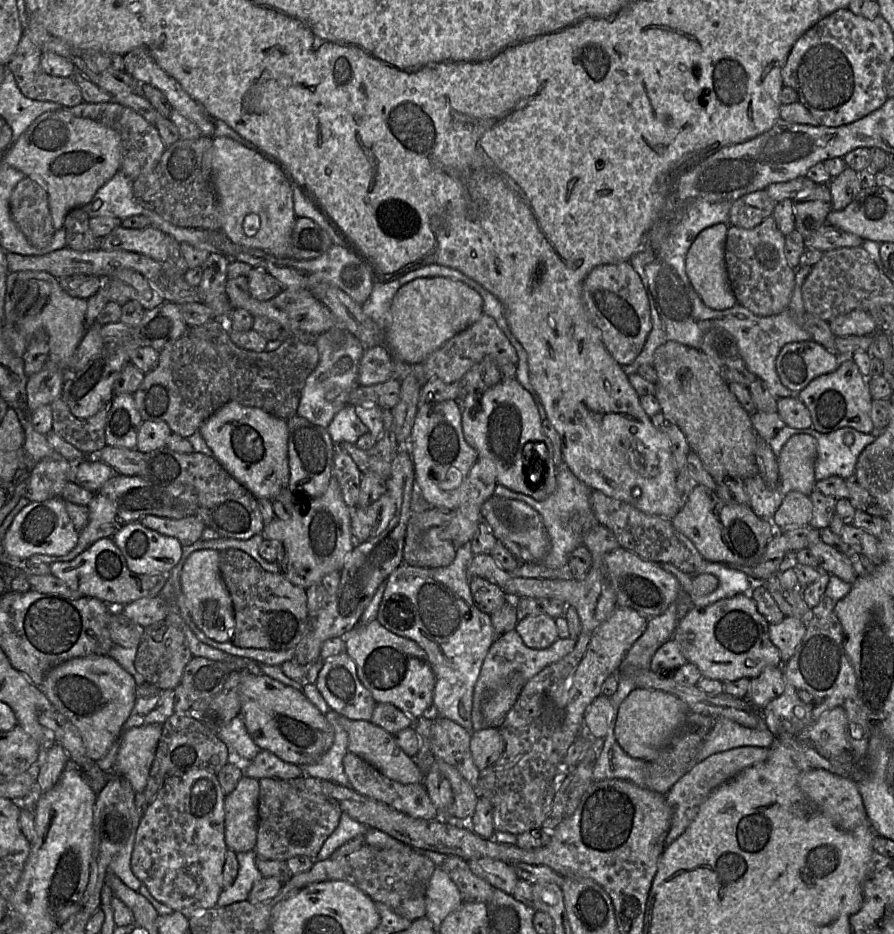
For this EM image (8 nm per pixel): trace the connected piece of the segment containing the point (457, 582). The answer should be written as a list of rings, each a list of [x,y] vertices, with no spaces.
[[[471,543],[456,548],[453,562],[444,567],[423,568],[403,562],[376,589],[358,625],[377,619],[395,635],[416,642],[426,653],[435,675],[433,709],[438,716],[458,723],[471,735],[474,688],[483,661],[497,638],[491,617],[475,604],[467,567],[474,554]]]

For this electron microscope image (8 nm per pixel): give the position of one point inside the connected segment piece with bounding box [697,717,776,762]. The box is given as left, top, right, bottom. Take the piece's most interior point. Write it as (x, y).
(726, 734)

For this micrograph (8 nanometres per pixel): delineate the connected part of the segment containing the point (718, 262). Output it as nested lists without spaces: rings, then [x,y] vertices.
[[[718,223],[703,229],[691,244],[685,258],[686,274],[693,289],[707,307],[715,310],[725,310],[737,303],[729,283],[724,257],[728,227],[727,224]]]

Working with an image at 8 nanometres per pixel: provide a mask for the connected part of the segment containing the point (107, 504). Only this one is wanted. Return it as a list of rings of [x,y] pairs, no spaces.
[[[116,474],[97,492],[89,508],[89,520],[84,529],[79,531],[78,542],[91,546],[101,538],[111,538],[124,525],[141,520],[146,515],[156,515],[172,519],[195,516],[198,508],[198,496],[191,486],[185,484],[155,485],[144,478]]]

